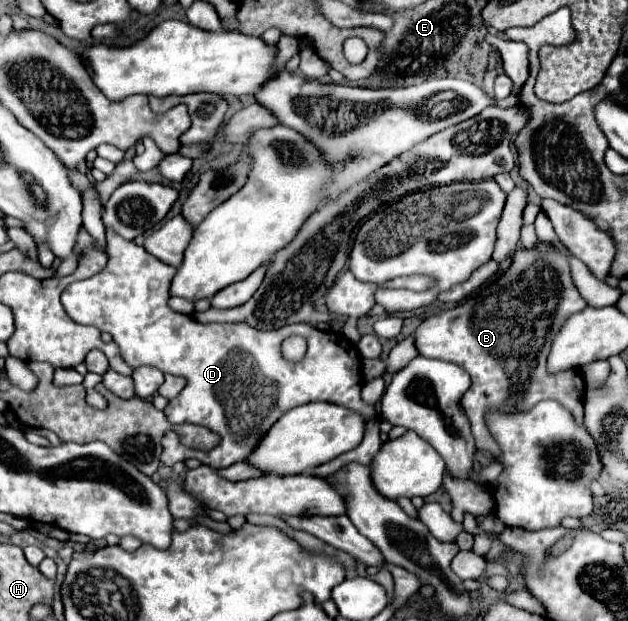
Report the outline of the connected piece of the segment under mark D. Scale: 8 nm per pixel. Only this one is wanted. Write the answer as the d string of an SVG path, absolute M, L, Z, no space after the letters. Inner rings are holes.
M106 230L108 240L108 264L102 270L102 274L96 274L88 280L70 284L62 294L62 304L66 314L76 320L78 324L90 324L100 328L102 332L112 334L114 342L120 346L122 358L132 366L138 368L142 364L150 364L166 374L184 376L186 386L180 396L172 398L168 406L164 408L166 418L172 424L200 424L220 434L220 444L212 448L210 452L202 450L190 450L178 442L176 432L166 432L162 438L162 462L166 466L174 466L176 462L184 462L188 458L196 458L206 466L212 468L228 468L234 462L246 460L246 456L252 452L256 442L268 432L270 428L270 412L288 412L294 406L308 404L308 402L330 402L338 406L346 406L348 410L354 410L362 414L364 418L376 416L374 406L368 406L360 400L360 388L362 388L362 358L358 356L354 344L344 338L338 332L324 332L308 324L298 326L286 326L282 330L254 330L246 324L200 324L192 320L192 316L178 314L168 308L168 290L174 276L174 268L160 262L152 254L148 254L142 246L122 238L120 234L114 234L114 230ZM290 334L300 334L308 342L308 352L300 364L292 364L282 358L282 354L274 354L274 346L280 348L282 340Z

